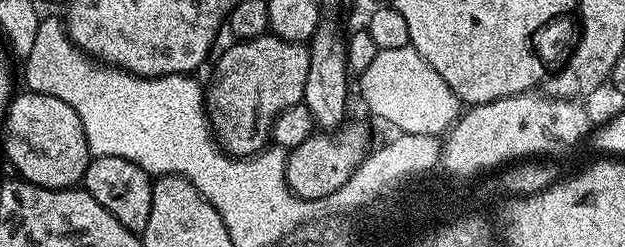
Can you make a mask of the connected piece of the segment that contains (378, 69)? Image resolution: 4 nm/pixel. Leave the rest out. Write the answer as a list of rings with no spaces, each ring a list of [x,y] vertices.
[[[409,46],[398,50],[377,51],[374,62],[366,66],[364,72],[359,73],[360,92],[364,95],[364,104],[380,120],[385,120],[388,124],[393,124],[397,133],[409,132],[410,134],[434,135],[439,137],[447,133],[448,129],[456,123],[462,112],[462,102],[442,82],[438,70],[434,70],[423,58],[416,53],[416,49]]]

